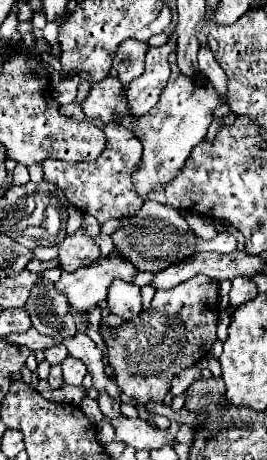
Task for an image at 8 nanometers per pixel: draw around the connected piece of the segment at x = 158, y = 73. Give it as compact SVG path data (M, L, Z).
M171 40L171 44L161 48L149 48L145 58L145 72L123 90L131 116L143 116L155 106L155 100L159 98L163 84L167 84L169 80L167 56L173 50L175 50L175 40Z

